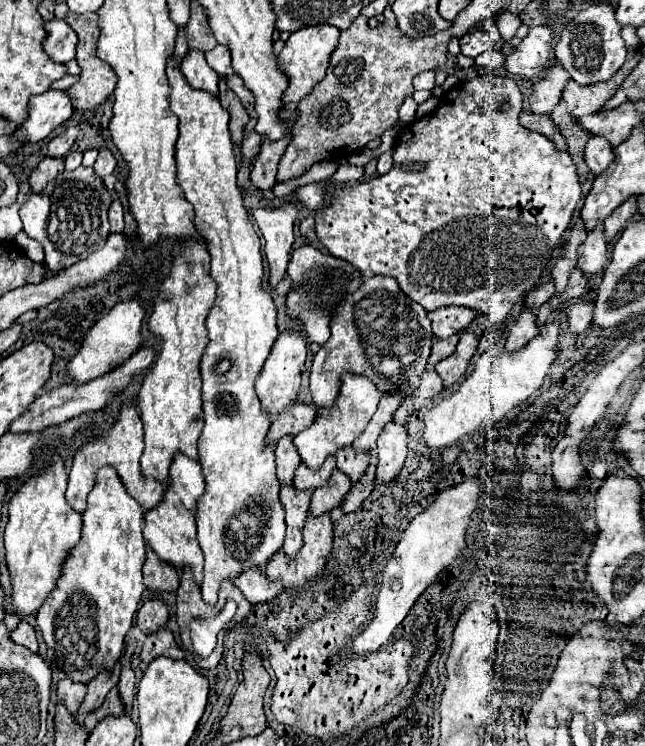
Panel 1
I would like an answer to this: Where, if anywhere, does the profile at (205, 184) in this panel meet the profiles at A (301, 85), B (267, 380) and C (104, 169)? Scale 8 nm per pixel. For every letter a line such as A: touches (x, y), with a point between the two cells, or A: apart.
A: apart
B: touches (256, 378)
C: apart

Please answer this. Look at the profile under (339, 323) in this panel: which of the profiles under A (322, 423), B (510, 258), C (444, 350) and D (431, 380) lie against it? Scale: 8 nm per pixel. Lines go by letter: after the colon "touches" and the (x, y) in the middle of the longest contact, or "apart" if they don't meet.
A: touches (339, 385)
B: touches (399, 288)
C: touches (430, 352)
D: touches (419, 381)

